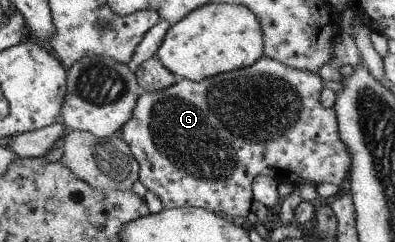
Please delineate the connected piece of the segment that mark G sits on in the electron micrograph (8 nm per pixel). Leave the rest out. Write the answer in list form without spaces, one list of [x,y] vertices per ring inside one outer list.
[[[260,57],[254,64],[228,73],[217,74],[215,77],[201,79],[200,82],[179,78],[172,86],[164,90],[157,90],[151,93],[140,93],[130,118],[122,126],[122,138],[130,153],[136,159],[139,166],[137,180],[150,190],[160,201],[162,208],[184,208],[194,207],[207,210],[208,212],[222,215],[231,220],[232,218],[244,218],[250,212],[252,197],[250,195],[250,184],[256,175],[271,175],[283,173],[282,180],[286,184],[324,184],[330,183],[334,186],[339,184],[348,175],[348,166],[352,156],[348,154],[346,146],[338,138],[338,125],[336,124],[336,114],[331,108],[324,108],[319,100],[320,82],[317,74],[308,70],[298,70],[284,66],[282,62],[272,60],[268,57]]]

